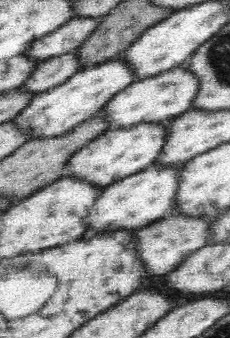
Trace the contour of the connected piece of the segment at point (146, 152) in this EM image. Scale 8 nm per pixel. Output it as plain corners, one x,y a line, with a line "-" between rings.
139,123
128,129
107,128
85,146
77,148
63,164
62,176
71,177
98,190
145,170
157,158
165,140
165,124

